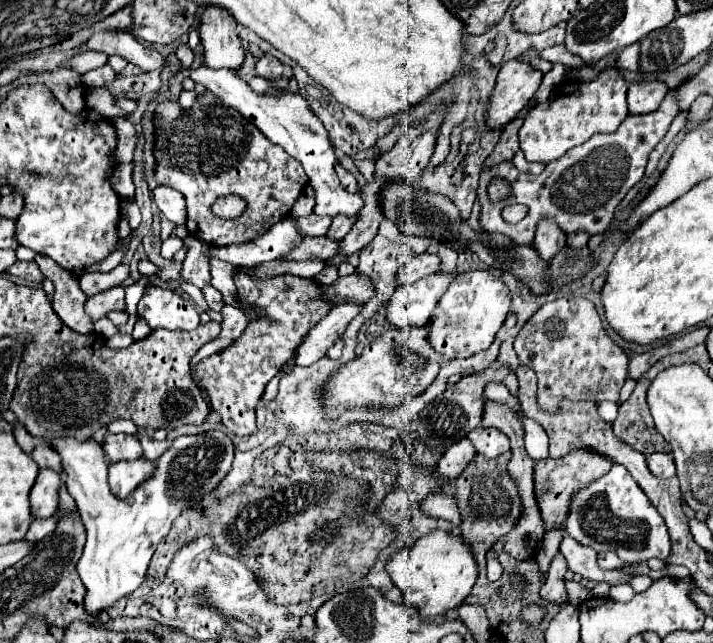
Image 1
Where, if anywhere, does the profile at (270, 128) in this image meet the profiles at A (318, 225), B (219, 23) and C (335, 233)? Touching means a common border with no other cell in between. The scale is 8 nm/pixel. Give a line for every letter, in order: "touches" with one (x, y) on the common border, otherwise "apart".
A: touches (322, 215)
B: touches (220, 67)
C: touches (345, 215)

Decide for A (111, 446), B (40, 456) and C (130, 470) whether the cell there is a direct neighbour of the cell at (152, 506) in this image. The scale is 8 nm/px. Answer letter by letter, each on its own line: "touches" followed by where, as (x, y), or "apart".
A: touches (103, 451)
B: touches (58, 454)
C: touches (133, 490)

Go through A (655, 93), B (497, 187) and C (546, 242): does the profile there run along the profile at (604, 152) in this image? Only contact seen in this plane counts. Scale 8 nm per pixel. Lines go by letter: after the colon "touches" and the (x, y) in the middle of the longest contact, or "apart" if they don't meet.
A: touches (653, 110)
B: touches (503, 198)
C: touches (553, 219)

